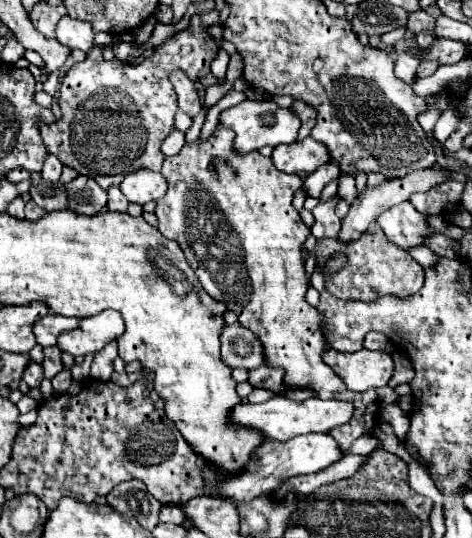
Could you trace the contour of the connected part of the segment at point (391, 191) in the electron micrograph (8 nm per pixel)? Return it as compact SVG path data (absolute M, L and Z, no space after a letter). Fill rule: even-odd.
M419 169L417 173L409 173L409 175L401 177L401 179L399 179L399 177L387 179L385 185L379 185L379 187L373 187L373 189L365 187L365 189L357 195L357 199L353 201L353 205L351 205L351 209L349 209L349 213L347 213L347 217L343 219L343 225L341 225L341 231L339 231L339 239L341 239L343 243L349 243L349 241L361 237L363 231L369 227L369 223L373 223L373 221L377 219L377 215L381 215L383 211L387 211L389 207L393 207L393 205L397 205L397 203L401 203L401 201L409 201L409 197L411 197L413 193L429 191L433 185L441 185L443 181L447 181L447 175L445 175L443 171L439 171L439 169Z

